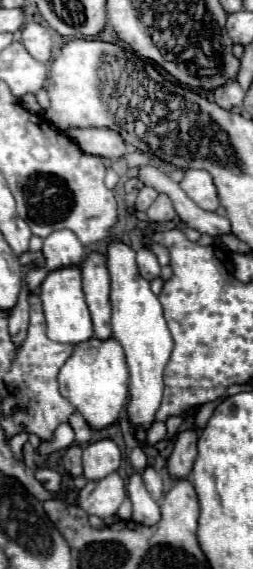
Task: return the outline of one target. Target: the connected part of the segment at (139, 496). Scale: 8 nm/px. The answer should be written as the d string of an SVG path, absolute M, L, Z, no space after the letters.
M133 474L127 484L127 494L133 502L133 516L131 520L141 522L143 526L155 526L161 520L159 504L149 496L149 492L143 486L143 480L139 474Z

